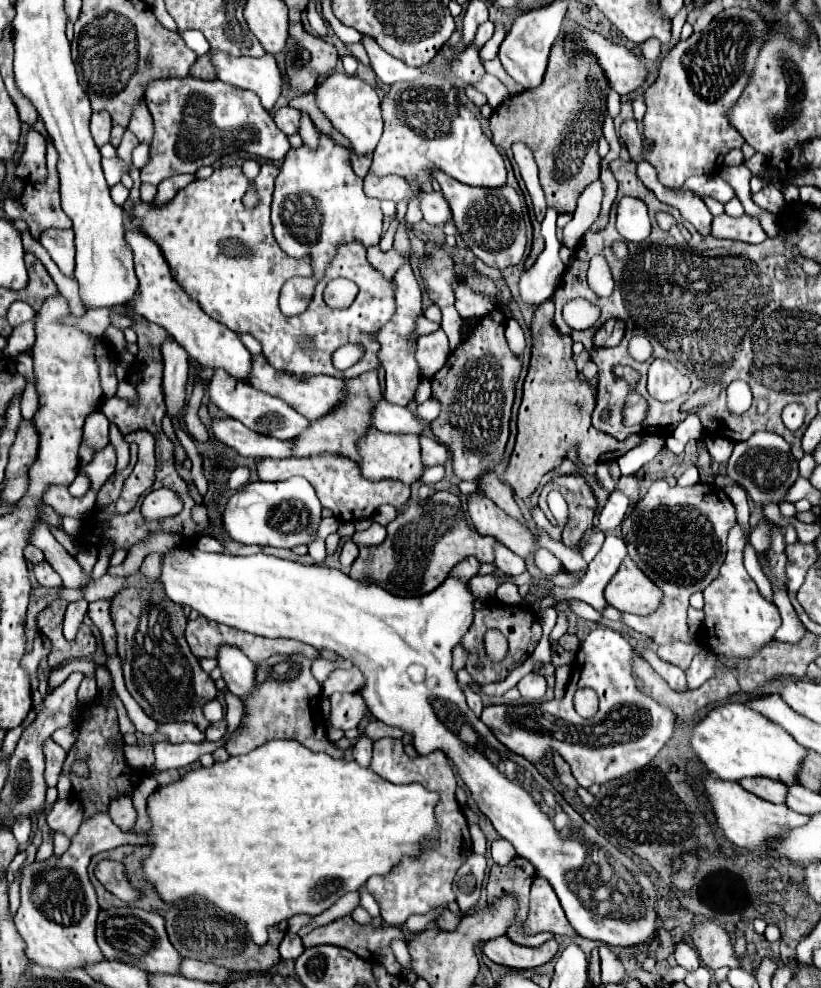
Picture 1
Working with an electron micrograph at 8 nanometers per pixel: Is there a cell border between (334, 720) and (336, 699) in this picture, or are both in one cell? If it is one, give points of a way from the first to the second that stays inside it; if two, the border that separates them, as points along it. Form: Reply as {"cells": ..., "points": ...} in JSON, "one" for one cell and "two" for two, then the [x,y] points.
{"cells":"one","points":[[336,710]]}

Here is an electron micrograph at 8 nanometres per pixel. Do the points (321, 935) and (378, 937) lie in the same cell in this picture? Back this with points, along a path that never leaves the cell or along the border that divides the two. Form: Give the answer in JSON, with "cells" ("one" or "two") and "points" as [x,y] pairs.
{"cells":"one","points":[[349,938]]}

